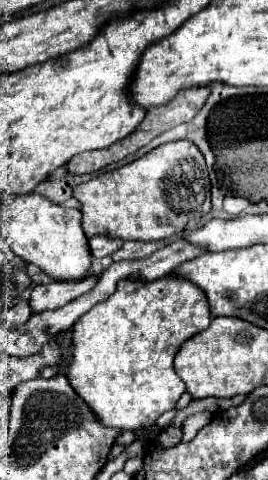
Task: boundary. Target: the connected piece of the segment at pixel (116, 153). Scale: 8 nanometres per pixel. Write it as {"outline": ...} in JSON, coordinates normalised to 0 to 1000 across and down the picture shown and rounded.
{"outline":[[[746,179],[746,183],[716,183],[716,188],[679,188],[679,192],[672,192],[649,208],[634,208],[627,217],[552,225],[552,238],[545,238],[545,246],[530,250],[522,267],[507,267],[507,275],[493,275],[493,283],[470,283],[463,292],[448,292],[440,304],[388,308],[388,313],[358,313],[358,321],[313,317],[313,321],[299,321],[299,325],[276,325],[276,329],[261,333],[261,342],[254,342],[254,354],[261,354],[269,363],[343,358],[343,354],[358,354],[358,346],[381,350],[381,346],[396,346],[396,342],[440,338],[440,333],[455,333],[455,329],[470,329],[470,325],[515,317],[515,313],[522,313],[530,304],[545,304],[575,283],[590,283],[590,279],[604,279],[604,275],[619,275],[619,271],[634,271],[634,267],[649,267],[649,263],[664,263],[664,258],[679,258],[679,254],[709,254],[709,250],[754,229],[754,221],[769,217],[776,200],[784,200],[784,183],[776,183],[776,179]]]}

